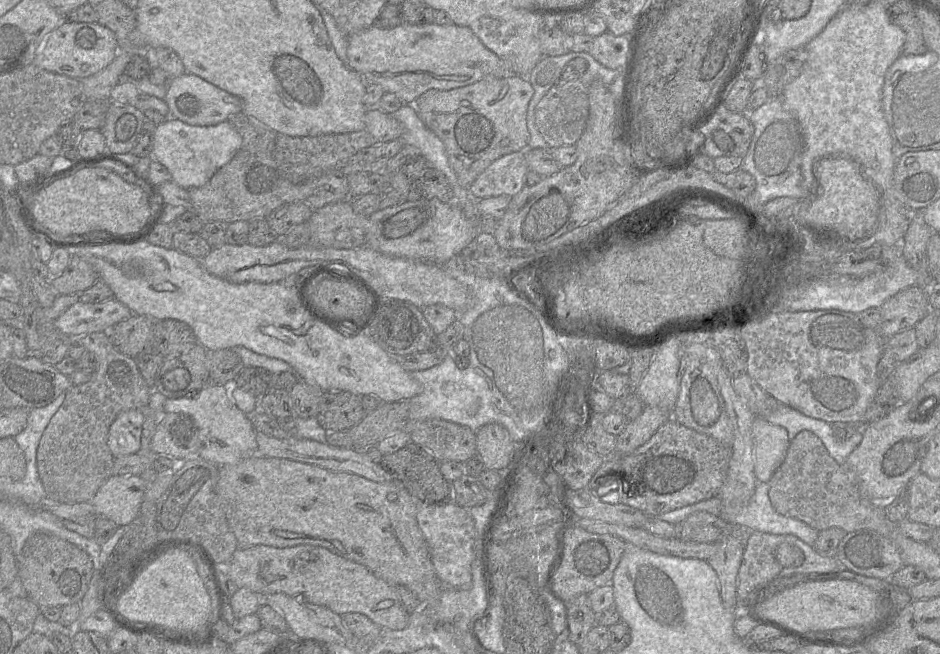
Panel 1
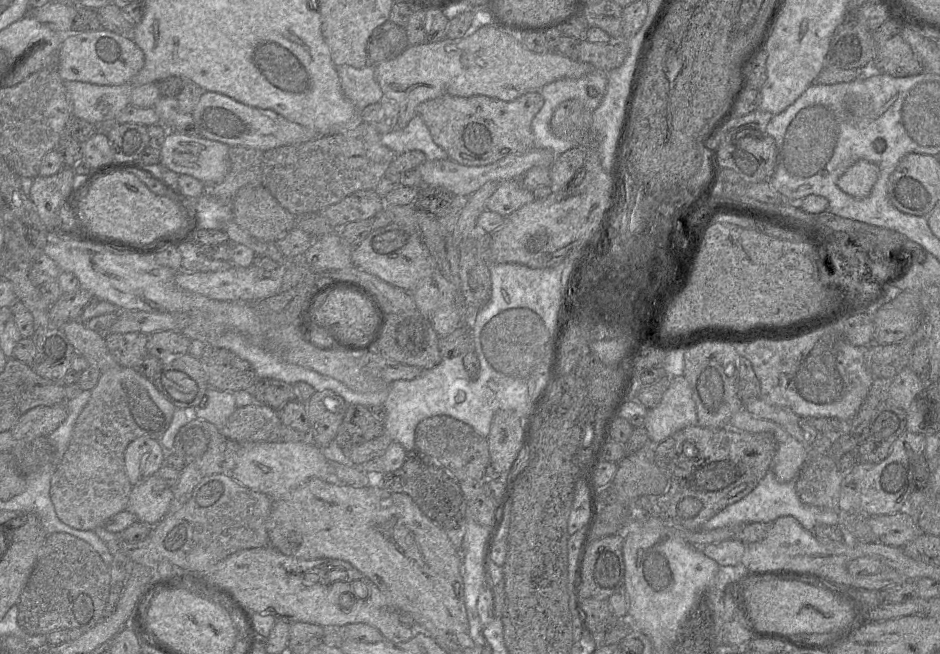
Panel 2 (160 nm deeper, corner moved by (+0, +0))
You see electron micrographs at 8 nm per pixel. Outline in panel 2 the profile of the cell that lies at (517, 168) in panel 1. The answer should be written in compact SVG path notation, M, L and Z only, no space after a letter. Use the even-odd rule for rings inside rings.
M520 179L505 180L487 200L486 209L506 218L534 200L534 194L521 186Z

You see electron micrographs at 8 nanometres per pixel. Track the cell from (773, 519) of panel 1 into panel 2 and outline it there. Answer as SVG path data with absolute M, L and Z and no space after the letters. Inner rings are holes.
M770 470L747 496L713 516L700 530L710 531L747 523L773 523L776 519L785 516L795 518L803 528L812 532L817 525L838 525L839 520L838 514L832 510L802 503L796 493L795 480L779 482Z

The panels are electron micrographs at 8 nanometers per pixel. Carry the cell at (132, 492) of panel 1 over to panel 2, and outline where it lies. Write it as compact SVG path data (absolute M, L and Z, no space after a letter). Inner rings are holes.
M152 475L132 487L126 510L134 514L137 521L155 526L169 513L172 501L172 487L157 475Z

